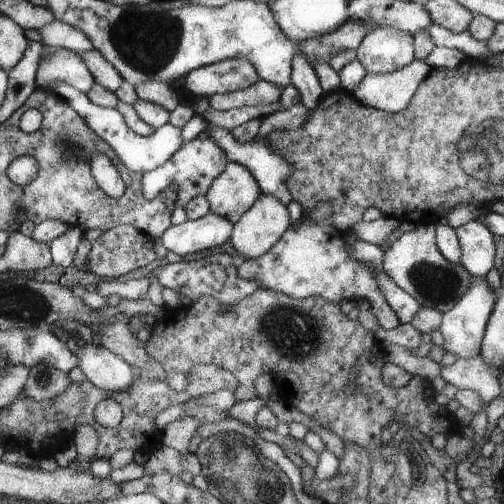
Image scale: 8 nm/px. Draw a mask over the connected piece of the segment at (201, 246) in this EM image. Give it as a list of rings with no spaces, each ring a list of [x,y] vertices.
[[[210,211],[202,218],[170,225],[161,234],[161,243],[168,252],[186,256],[221,246],[229,239],[231,225],[225,218],[213,215]]]

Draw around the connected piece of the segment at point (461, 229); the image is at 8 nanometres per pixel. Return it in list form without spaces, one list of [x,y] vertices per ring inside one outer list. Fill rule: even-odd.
[[[477,220],[459,226],[454,232],[458,239],[462,268],[465,268],[471,277],[481,279],[493,267],[494,243],[491,232]]]

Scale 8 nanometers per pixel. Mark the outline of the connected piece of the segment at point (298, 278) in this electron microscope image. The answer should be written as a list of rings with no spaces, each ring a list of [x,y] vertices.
[[[320,203],[312,212],[302,214],[296,229],[289,226],[281,239],[260,258],[241,262],[236,268],[236,276],[255,280],[261,289],[270,289],[295,299],[318,297],[337,304],[342,300],[357,302],[364,299],[370,303],[373,316],[381,329],[396,328],[400,323],[377,290],[370,271],[347,257],[342,238],[330,226],[329,206]]]

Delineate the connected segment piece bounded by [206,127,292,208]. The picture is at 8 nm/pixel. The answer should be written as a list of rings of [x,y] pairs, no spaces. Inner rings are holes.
[[[212,127],[206,130],[206,136],[223,152],[228,163],[239,164],[251,174],[259,188],[260,195],[273,196],[285,208],[290,204],[292,199],[284,184],[290,174],[290,167],[280,155],[268,150],[265,139],[259,141],[253,138],[247,143],[239,143],[231,137],[230,131]]]

